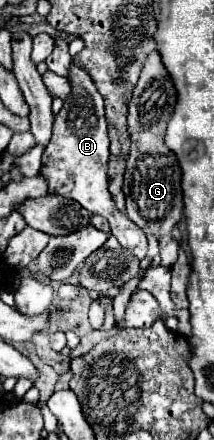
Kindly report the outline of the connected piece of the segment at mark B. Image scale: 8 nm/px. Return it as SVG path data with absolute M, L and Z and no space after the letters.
M72 65L72 75L68 79L72 83L72 93L66 97L64 107L56 115L52 139L42 155L40 175L46 179L50 195L70 197L92 215L102 215L104 219L108 219L112 235L120 241L120 245L130 249L138 259L144 259L148 247L144 231L136 227L136 223L132 223L132 219L128 219L128 215L114 205L114 199L108 191L110 141L106 131L102 95L96 91L90 75L84 69L76 69L76 65Z

